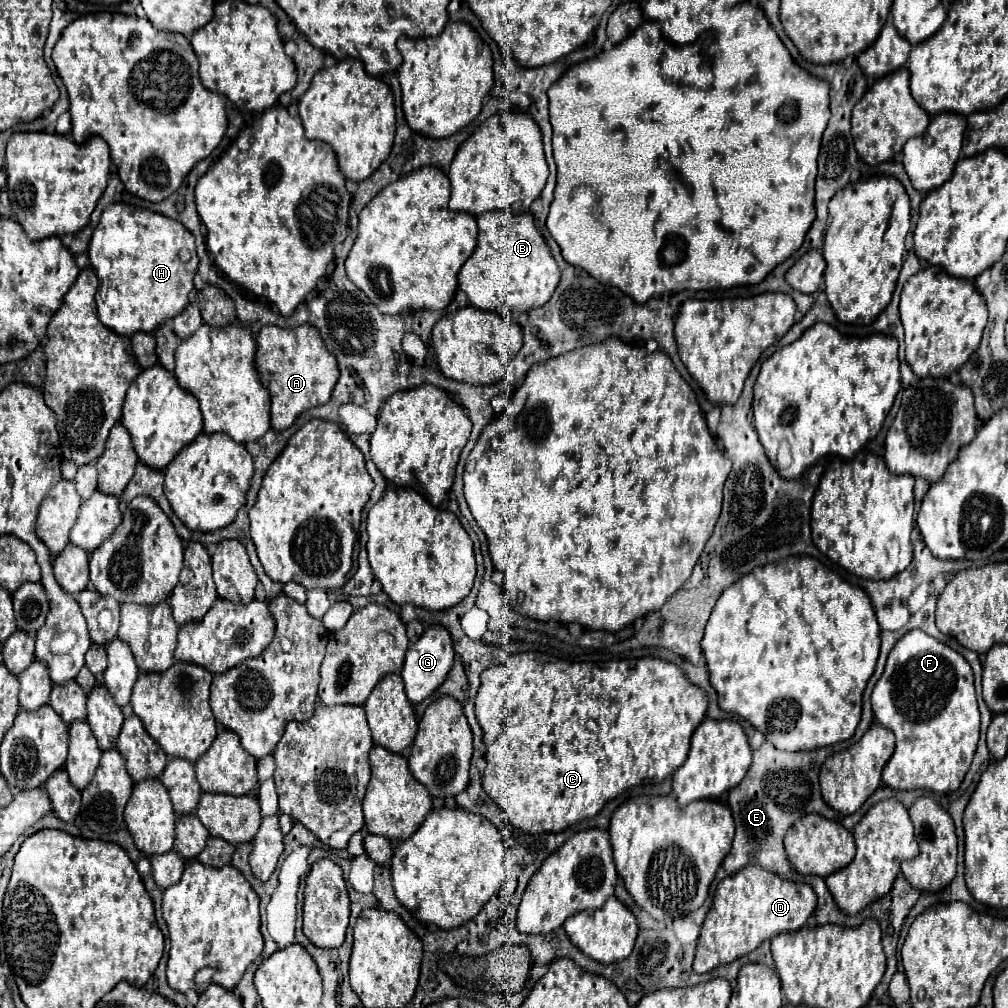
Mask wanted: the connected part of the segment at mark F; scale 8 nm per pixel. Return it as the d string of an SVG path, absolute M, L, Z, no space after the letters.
M908 632L902 636L886 662L886 670L874 686L872 710L876 720L890 728L896 736L896 750L884 766L882 780L894 790L932 790L932 792L954 792L960 788L970 762L976 752L980 734L980 712L974 690L974 676L970 664L956 650L924 636L924 632Z

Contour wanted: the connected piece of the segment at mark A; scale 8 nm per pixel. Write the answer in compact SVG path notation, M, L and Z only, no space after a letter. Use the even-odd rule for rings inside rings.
M306 324L298 328L264 326L256 334L254 366L270 392L270 426L278 432L292 426L302 412L326 404L340 376L336 358L326 350L316 328Z

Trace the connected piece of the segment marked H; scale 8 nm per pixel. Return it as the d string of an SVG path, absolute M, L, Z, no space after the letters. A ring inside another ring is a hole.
M122 202L110 204L102 212L102 218L92 234L88 258L90 266L96 268L94 272L99 279L99 289L95 295L98 318L108 330L120 336L132 336L134 332L154 332L160 324L172 320L188 306L188 294L194 288L192 278L198 268L198 256L192 234L178 220Z

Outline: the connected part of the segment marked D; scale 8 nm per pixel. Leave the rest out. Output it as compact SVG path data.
M748 864L718 884L712 908L706 914L706 920L700 930L694 970L698 974L710 972L756 950L764 940L774 938L776 934L800 930L814 914L814 910L816 894L812 886L782 880L778 874Z

